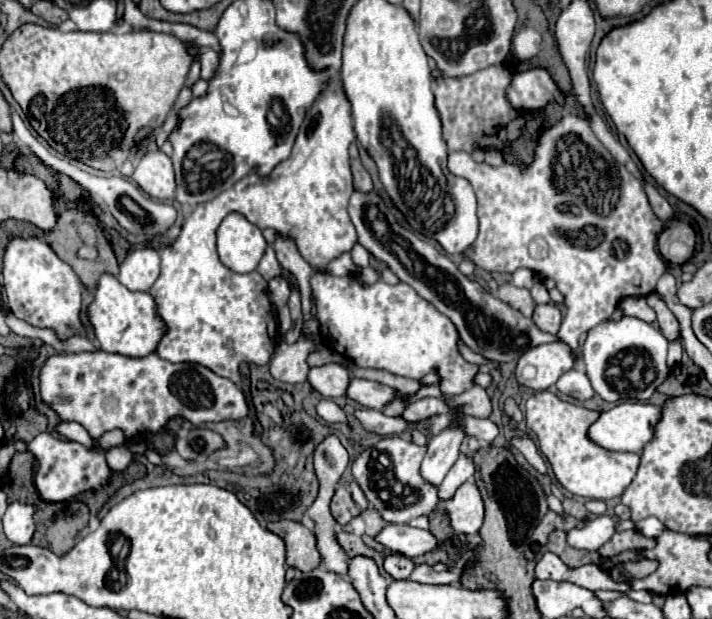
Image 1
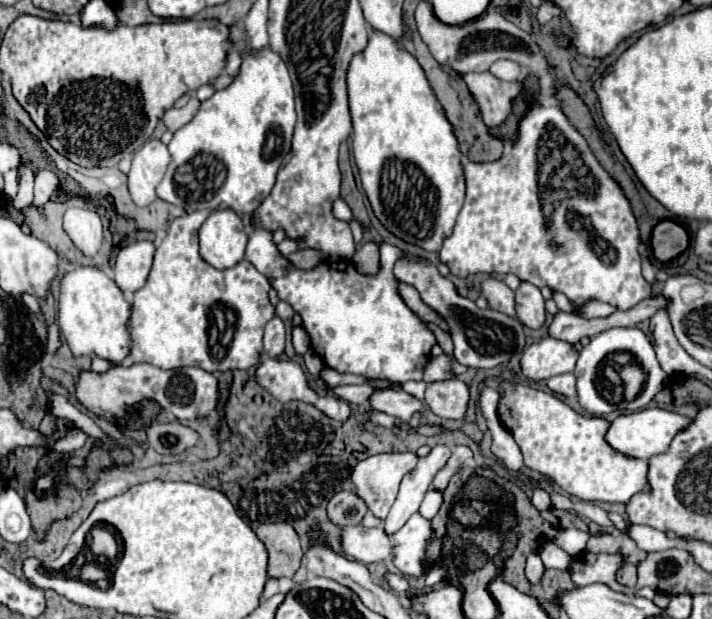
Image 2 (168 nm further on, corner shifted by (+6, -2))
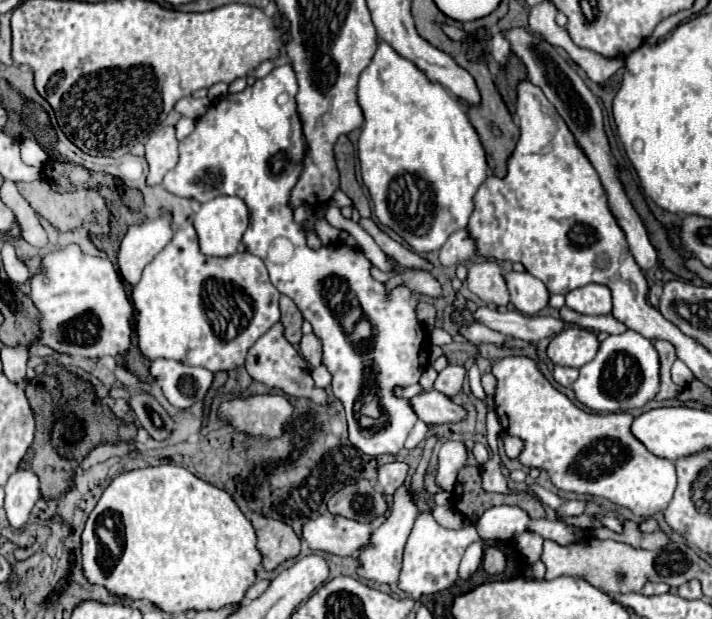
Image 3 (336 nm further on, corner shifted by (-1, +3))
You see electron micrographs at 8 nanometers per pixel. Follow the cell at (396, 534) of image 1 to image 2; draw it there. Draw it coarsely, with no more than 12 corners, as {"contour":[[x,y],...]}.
{"contour":[[383,527],[343,529],[343,553],[361,563],[393,557]]}

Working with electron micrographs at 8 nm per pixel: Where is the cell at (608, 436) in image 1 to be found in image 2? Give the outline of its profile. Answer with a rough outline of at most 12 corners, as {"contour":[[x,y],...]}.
{"contour":[[659,407],[619,415],[605,441],[649,459],[665,453],[689,417]]}

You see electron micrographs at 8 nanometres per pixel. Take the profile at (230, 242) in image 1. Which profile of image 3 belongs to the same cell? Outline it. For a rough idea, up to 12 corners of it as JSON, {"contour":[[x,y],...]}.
{"contour":[[216,196],[192,218],[200,252],[230,256],[248,228],[236,196]]}

